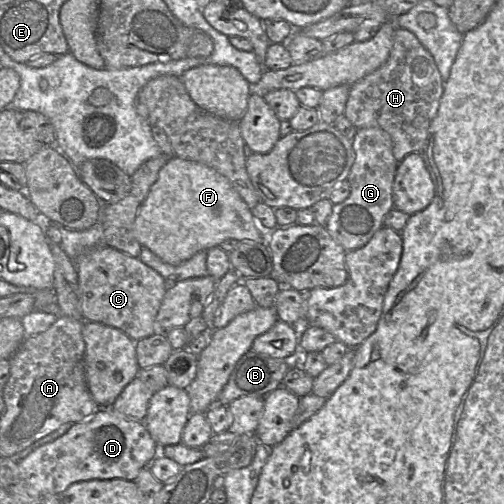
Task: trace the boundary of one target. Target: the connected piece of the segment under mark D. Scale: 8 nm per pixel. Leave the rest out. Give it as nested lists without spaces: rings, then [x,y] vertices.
[[[100,408],[56,440],[40,446],[18,462],[22,478],[41,494],[59,495],[70,485],[94,479],[134,481],[140,470],[161,453],[143,421],[124,417],[111,408]]]

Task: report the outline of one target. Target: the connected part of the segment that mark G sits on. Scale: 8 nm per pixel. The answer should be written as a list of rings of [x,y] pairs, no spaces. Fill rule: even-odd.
[[[380,128],[358,129],[353,150],[355,159],[347,178],[350,195],[343,202],[333,205],[325,224],[331,236],[346,252],[366,245],[383,226],[385,215],[394,208],[393,183],[399,164],[393,155],[391,136]]]

